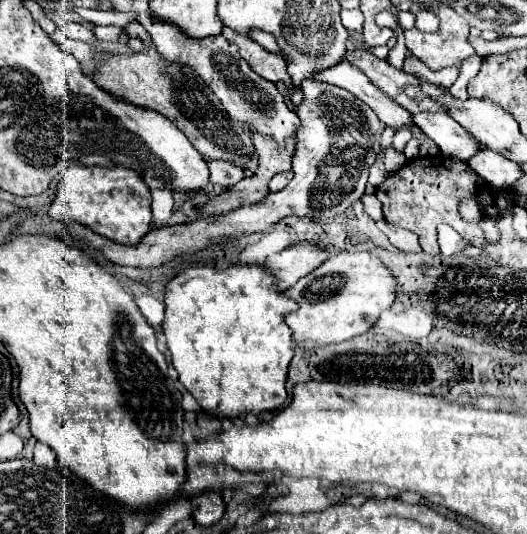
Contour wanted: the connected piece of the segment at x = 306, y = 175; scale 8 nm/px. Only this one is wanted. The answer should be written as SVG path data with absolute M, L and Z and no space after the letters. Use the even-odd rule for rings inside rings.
M306 79L300 83L304 99L296 105L296 115L300 119L298 127L298 145L292 161L294 179L286 185L286 189L278 193L270 193L264 201L240 207L226 215L214 215L206 219L198 219L194 223L160 227L150 231L136 245L120 245L112 239L106 239L90 229L82 229L76 225L68 225L72 237L84 241L88 247L94 247L104 253L104 257L116 265L134 265L134 267L158 267L178 253L194 253L210 243L224 243L230 237L240 237L244 233L268 231L282 217L298 215L310 219L334 217L344 213L354 201L358 201L364 193L368 171L380 153L380 137L386 129L368 105L356 99L352 93L344 93L336 85Z

